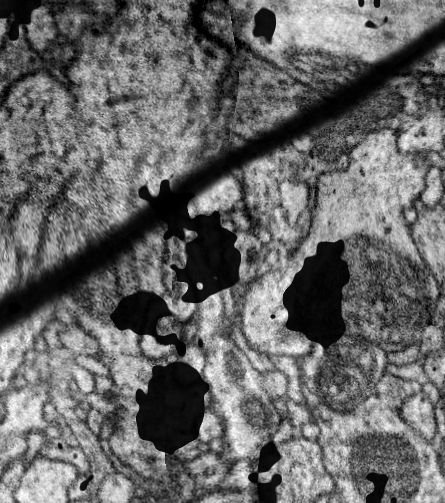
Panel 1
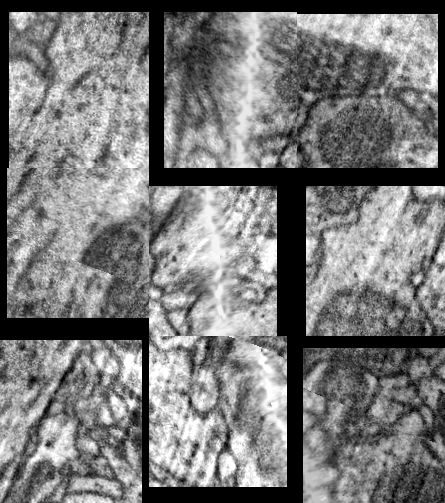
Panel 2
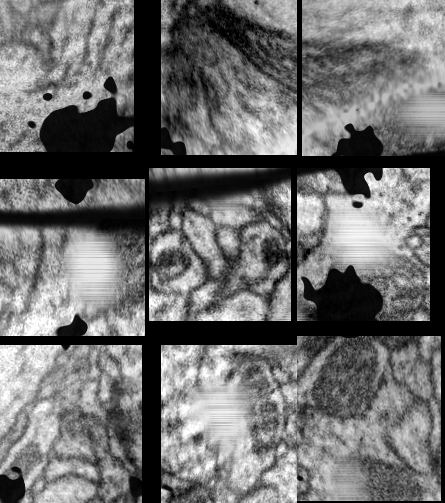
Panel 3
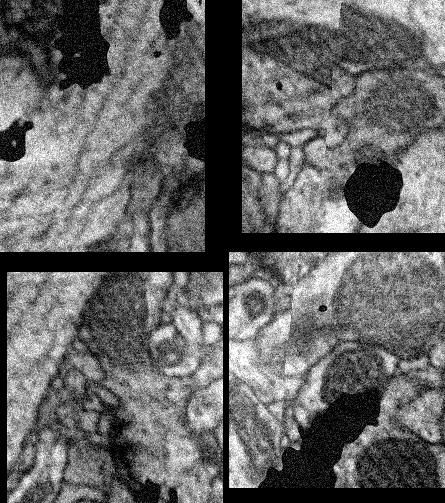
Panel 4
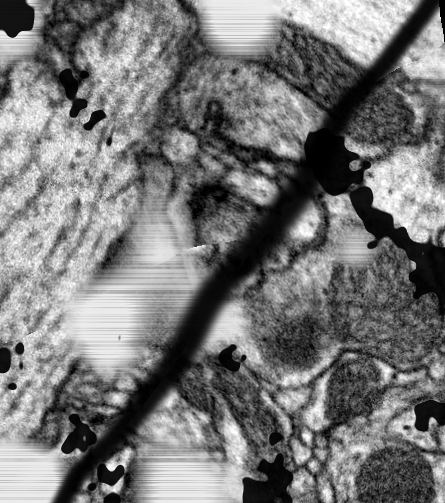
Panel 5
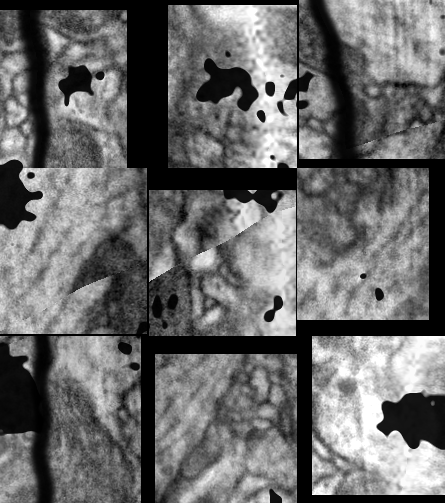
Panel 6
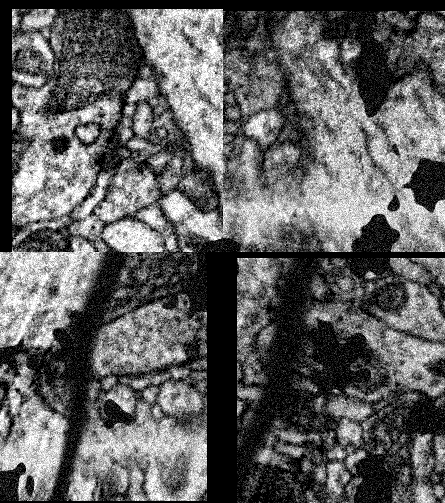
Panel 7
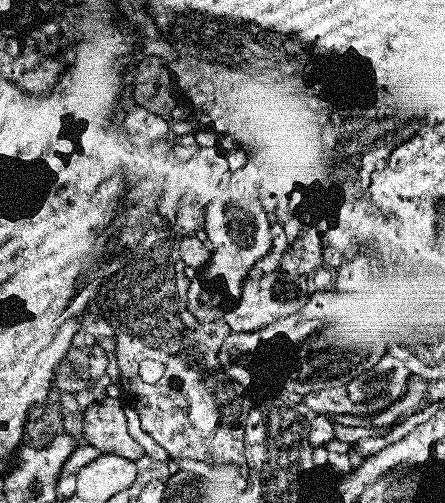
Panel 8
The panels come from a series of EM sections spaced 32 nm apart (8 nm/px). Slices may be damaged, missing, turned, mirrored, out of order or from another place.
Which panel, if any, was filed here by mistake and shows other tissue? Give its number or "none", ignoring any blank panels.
none

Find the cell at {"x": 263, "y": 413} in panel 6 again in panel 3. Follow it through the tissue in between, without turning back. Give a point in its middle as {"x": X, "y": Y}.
{"x": 88, "y": 393}

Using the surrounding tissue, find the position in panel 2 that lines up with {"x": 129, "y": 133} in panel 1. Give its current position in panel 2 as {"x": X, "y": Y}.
{"x": 102, "y": 106}

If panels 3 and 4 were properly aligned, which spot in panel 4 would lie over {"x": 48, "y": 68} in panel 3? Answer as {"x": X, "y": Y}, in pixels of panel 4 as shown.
{"x": 45, "y": 84}

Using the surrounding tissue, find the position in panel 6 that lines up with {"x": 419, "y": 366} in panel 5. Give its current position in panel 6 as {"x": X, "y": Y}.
{"x": 97, "y": 36}

